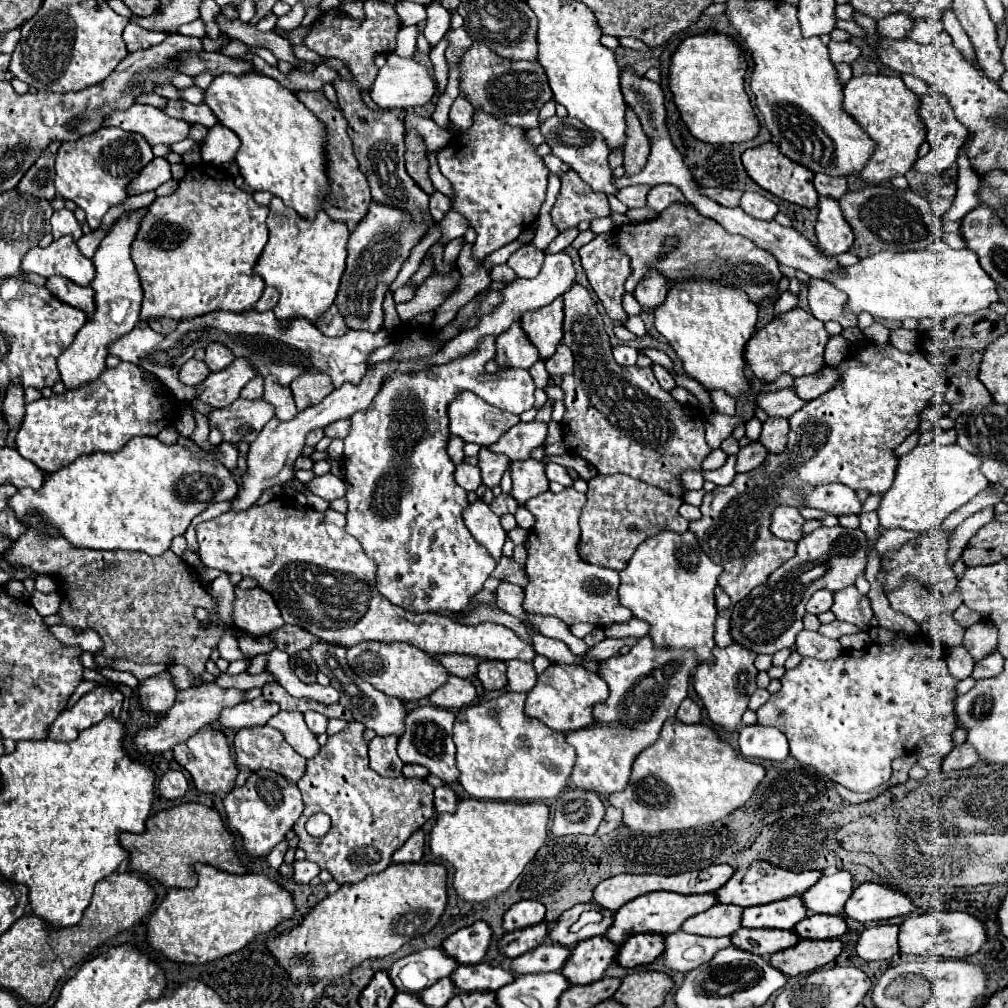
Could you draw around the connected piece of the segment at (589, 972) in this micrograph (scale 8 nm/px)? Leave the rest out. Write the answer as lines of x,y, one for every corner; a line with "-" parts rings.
606,935
586,939
572,949
566,967
562,967
562,975
572,985
586,985
598,981
604,977
604,971
616,961
618,947
620,945
610,943

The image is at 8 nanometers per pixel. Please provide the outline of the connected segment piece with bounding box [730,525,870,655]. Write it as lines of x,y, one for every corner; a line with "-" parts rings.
820,527
798,541
796,555
788,559
780,569
776,569
770,579
750,591
746,599
732,605
730,635
734,643
762,655
774,655
784,647
792,647
796,635
804,629
802,617
806,613
806,603
818,589
840,591
854,585
858,577
866,575
870,543
864,531
846,527

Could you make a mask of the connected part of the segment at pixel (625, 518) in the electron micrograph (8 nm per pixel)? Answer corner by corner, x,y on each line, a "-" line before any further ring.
616,473
616,475
598,475
588,481
588,503
580,515
580,543
578,555
600,567
610,567
616,571
626,569
634,549
664,529
682,533
688,529
688,521
680,517
678,507
682,497
666,495
658,487
650,487
634,477

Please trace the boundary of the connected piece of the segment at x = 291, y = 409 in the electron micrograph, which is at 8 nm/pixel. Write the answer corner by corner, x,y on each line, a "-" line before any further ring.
274,377
264,379
264,395
262,395
262,399
276,409
274,417
280,419
280,421
290,421
290,419
294,419
298,415
298,409
294,405
290,387
278,385

